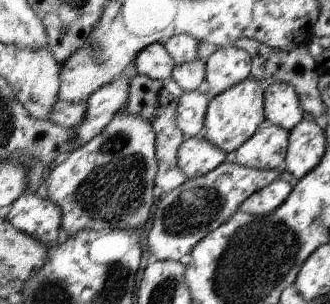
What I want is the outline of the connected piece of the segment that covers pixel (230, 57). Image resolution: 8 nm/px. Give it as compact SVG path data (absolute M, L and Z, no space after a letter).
M235 46L219 48L205 63L204 86L211 97L219 96L220 93L227 92L229 88L251 77L251 54Z

